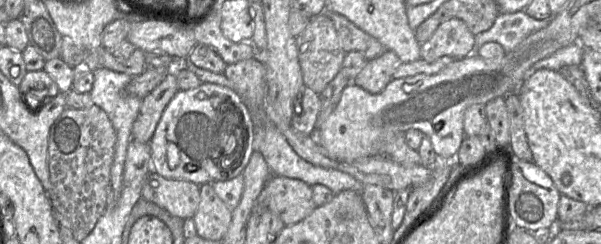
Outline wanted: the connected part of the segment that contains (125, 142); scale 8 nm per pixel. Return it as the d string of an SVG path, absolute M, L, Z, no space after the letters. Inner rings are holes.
M107 68L96 69L93 71L93 86L89 92L93 104L101 108L107 114L116 133L117 140L110 172L110 184L114 192L115 202L118 201L124 187L123 170L127 149L131 141L132 126L142 104L141 98L128 95L126 92L126 86L133 77L134 76L126 73L115 72Z

